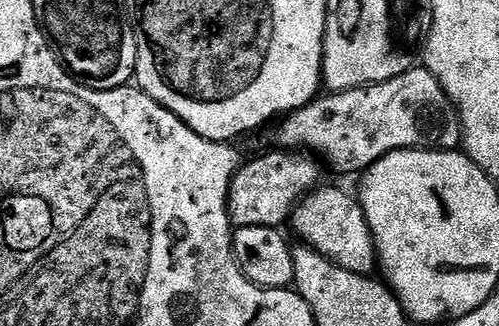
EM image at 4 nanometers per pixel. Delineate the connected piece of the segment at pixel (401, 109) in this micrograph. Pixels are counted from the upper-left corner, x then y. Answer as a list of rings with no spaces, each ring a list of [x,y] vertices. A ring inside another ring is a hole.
[[[413,66],[408,72],[386,82],[367,84],[365,88],[321,95],[305,108],[287,113],[279,124],[277,149],[297,154],[313,152],[334,171],[357,174],[391,152],[404,148],[455,151],[463,139],[456,108],[432,72],[424,66]]]

